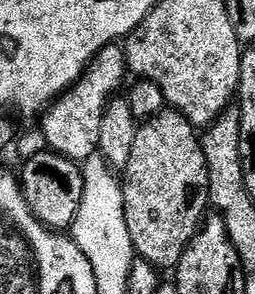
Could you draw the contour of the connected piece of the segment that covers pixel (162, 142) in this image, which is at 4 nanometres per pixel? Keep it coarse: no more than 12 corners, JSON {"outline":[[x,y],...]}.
{"outline":[[179,111],[138,125],[123,172],[136,257],[176,267],[210,205]]}

